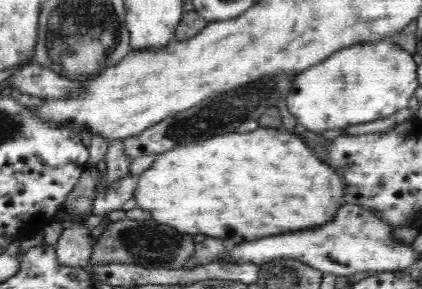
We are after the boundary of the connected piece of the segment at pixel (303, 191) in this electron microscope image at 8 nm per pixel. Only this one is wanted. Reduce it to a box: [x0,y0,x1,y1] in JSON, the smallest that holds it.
[133,126,346,250]

